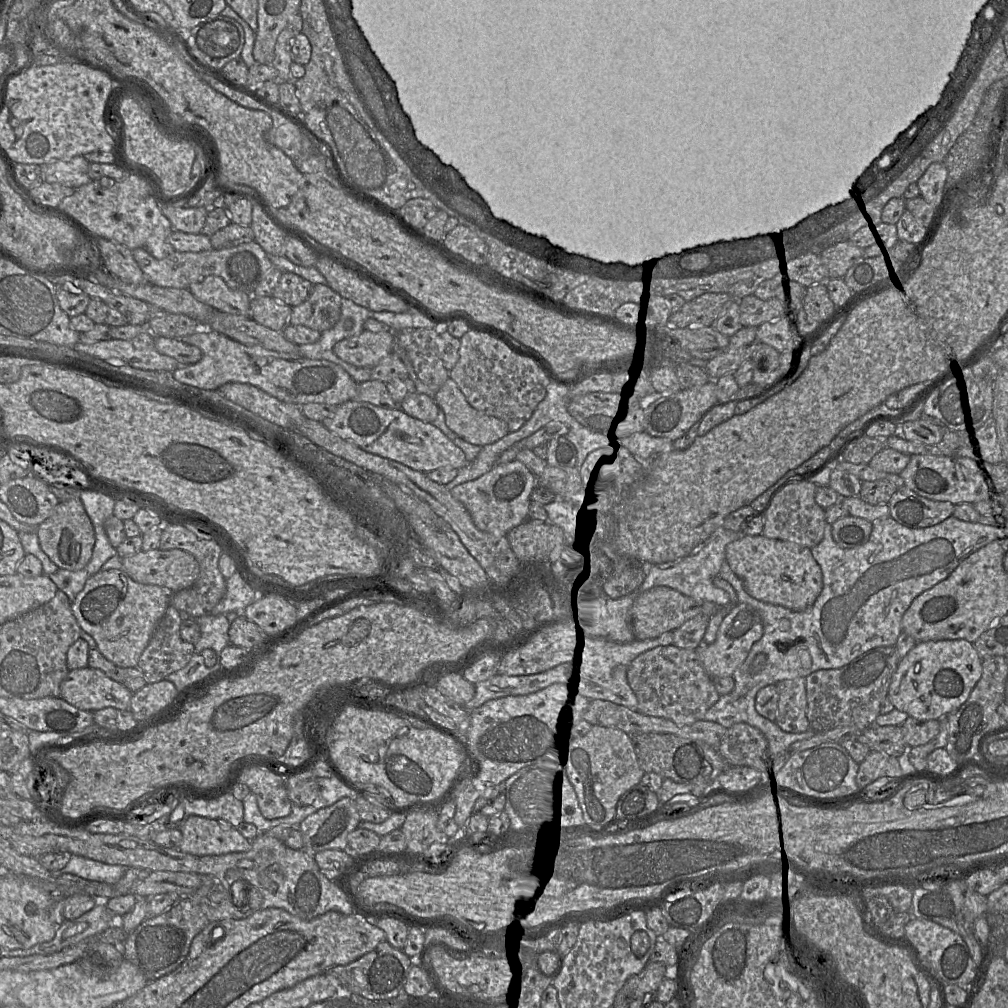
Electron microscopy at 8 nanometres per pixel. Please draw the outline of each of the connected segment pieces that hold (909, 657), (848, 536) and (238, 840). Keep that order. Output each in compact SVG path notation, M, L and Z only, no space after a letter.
M964 639L934 640L917 642L915 646L899 660L888 688L888 696L893 706L918 720L939 720L961 706L980 679L982 659L973 643Z
M845 516L831 525L832 537L841 548L855 548L865 544L872 531L872 523L866 519Z
M190 816L179 829L182 833L179 850L196 856L247 852L252 847L252 841L242 836L237 828L227 826L215 819L201 816Z

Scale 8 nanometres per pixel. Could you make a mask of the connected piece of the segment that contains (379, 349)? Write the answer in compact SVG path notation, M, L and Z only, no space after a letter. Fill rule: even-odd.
M391 330L371 332L345 338L335 344L334 353L343 361L356 367L372 369L394 351L395 333Z

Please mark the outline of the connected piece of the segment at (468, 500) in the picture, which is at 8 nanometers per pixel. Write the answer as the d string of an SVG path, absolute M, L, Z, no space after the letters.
M515 459L495 465L479 478L455 486L451 493L466 507L477 528L496 536L506 536L511 529L529 518L531 493L536 485L535 475Z

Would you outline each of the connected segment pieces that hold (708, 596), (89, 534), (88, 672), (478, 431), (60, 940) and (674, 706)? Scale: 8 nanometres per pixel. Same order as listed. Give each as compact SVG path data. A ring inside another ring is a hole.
M720 527L692 555L672 563L644 565L646 577L637 593L657 586L666 586L697 601L708 601L719 607L729 607L731 603L728 594L723 589L716 587L713 579L719 576L721 566L726 562L726 547L743 536L742 532Z
M81 499L60 502L52 515L38 525L36 532L42 550L59 568L78 571L89 563L95 545L95 531Z
M99 669L70 670L60 684L60 697L78 709L94 712L106 707L129 711L131 692Z
M450 377L435 393L435 402L444 411L447 426L469 443L483 447L508 433L505 421L471 406Z
M98 902L90 911L74 920L66 920L57 927L51 941L36 944L27 949L5 951L1 948L1 956L23 957L33 954L51 954L75 945L80 941L99 934L112 925L113 912L105 903Z
M675 645L647 650L630 663L627 673L630 688L638 700L638 712L665 718L678 725L704 720L706 712L720 697L695 650Z

